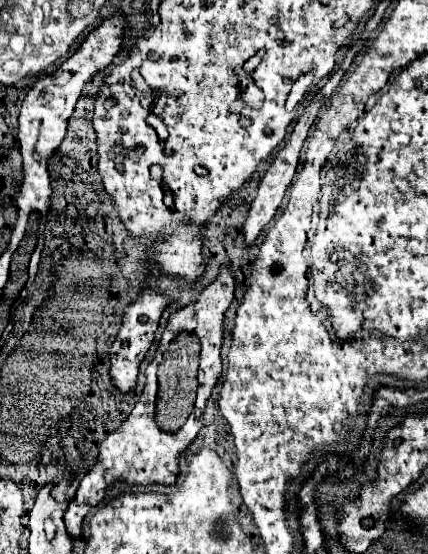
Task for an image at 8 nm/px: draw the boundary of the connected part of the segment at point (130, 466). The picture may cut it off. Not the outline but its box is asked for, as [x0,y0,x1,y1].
[65,393,201,538]

